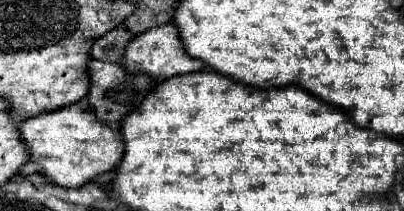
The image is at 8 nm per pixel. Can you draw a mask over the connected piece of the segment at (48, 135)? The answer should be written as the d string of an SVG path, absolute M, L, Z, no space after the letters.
M85 100L21 122L19 136L29 152L29 162L35 162L41 168L39 172L45 180L63 188L83 186L93 176L113 170L123 154L123 142L117 130L99 122Z

